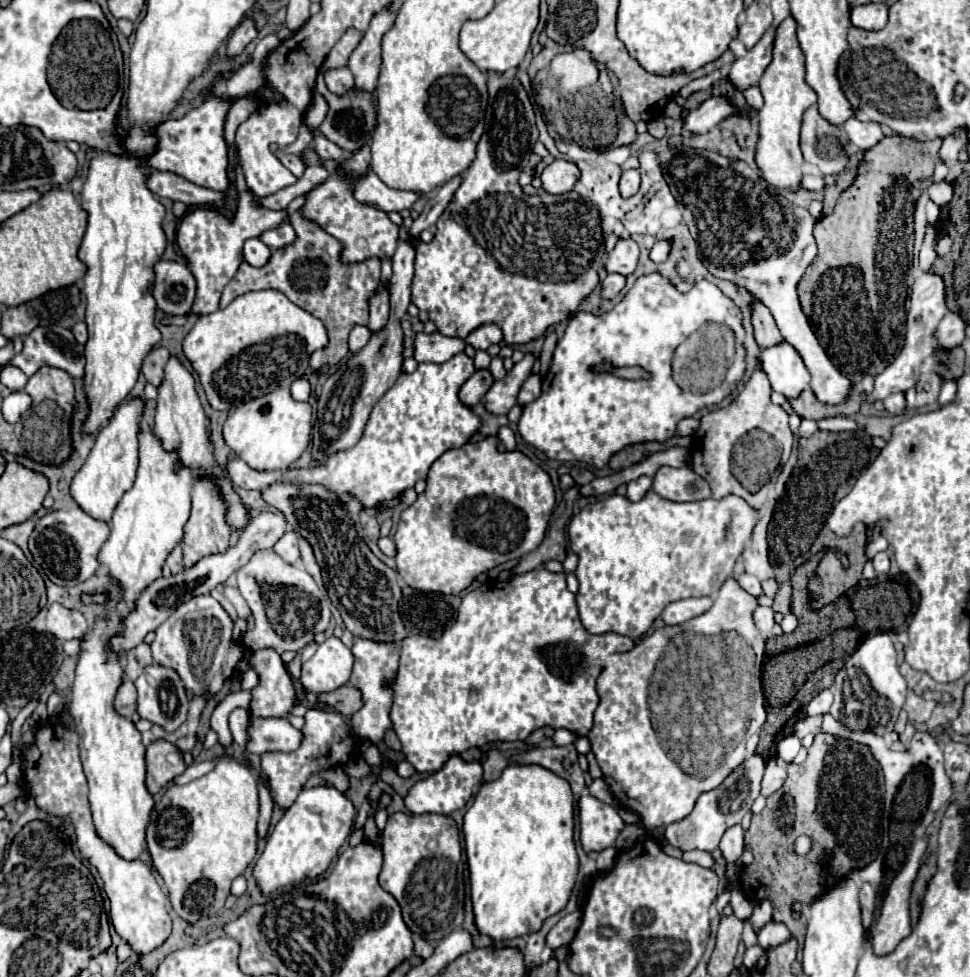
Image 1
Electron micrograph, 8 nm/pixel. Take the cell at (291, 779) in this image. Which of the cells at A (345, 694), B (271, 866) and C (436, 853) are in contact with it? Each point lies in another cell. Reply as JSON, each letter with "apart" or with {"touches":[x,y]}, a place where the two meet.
{"A":{"touches":[337,711]},"B":{"touches":[296,798]},"C":"apart"}

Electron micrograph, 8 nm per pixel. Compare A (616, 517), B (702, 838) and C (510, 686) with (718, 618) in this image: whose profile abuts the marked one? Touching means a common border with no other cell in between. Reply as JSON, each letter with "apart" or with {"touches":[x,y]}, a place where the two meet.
{"A":{"touches":[722,584]},"B":{"touches":[704,792]},"C":{"touches":[598,678]}}

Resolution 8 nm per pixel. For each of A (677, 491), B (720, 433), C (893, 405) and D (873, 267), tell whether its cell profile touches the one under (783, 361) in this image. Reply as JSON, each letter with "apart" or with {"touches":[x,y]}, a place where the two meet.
{"A":"apart","B":{"touches":[766,377]},"C":"apart","D":{"touches":[800,394]}}

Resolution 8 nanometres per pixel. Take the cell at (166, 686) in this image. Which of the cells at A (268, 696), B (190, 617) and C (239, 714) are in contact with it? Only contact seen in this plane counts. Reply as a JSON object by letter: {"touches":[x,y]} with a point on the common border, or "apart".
{"A":"apart","B":{"touches":[176,673]},"C":"apart"}

